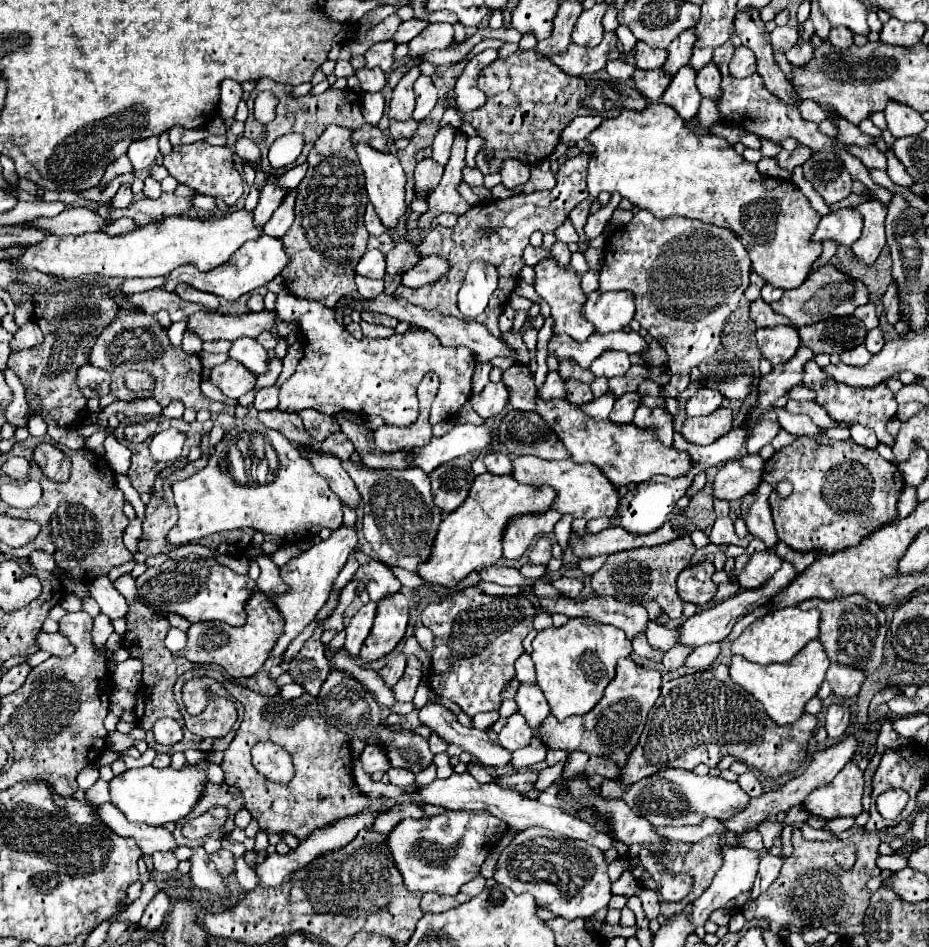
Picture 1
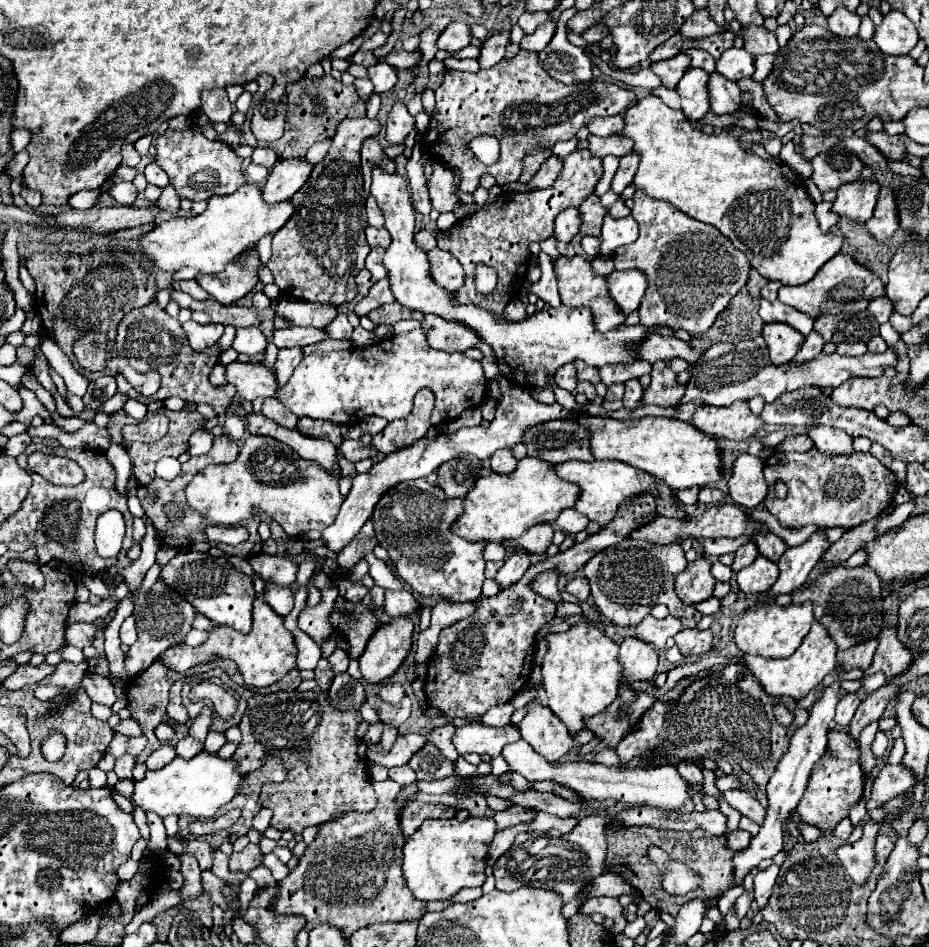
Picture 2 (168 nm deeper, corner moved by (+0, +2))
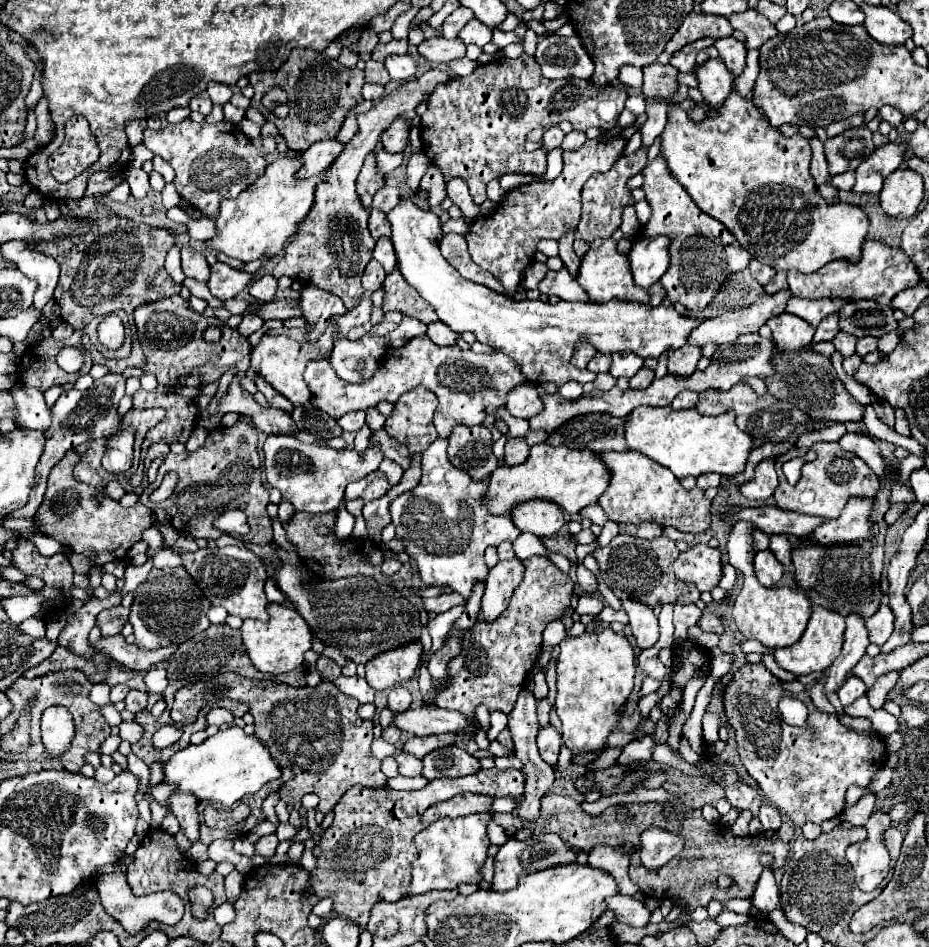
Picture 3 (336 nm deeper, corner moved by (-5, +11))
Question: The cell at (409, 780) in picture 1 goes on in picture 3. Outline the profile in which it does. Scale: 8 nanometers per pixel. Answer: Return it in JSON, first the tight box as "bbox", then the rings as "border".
{"bbox":[395,752,421,778],"border":[[[399,752],[397,756],[395,756],[395,760],[397,760],[397,766],[399,766],[399,774],[401,776],[409,776],[409,778],[413,778],[413,776],[421,776],[421,760],[419,758],[415,758],[415,756],[411,756],[411,754],[405,754],[405,752]]]}

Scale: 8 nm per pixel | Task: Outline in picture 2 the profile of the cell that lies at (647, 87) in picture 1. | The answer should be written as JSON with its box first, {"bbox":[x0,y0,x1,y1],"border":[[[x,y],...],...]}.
{"bbox":[650,53,690,89],"border":[[[680,53],[676,57],[672,57],[672,59],[664,59],[664,61],[652,63],[650,71],[660,77],[664,87],[674,89],[688,67],[690,67],[690,57],[686,53]]]}

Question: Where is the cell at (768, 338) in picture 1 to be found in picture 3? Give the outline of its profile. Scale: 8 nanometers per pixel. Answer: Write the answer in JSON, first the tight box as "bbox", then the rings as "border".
{"bbox":[767,312,815,350],"border":[[[783,312],[767,322],[767,326],[773,332],[773,340],[779,350],[801,350],[807,348],[813,340],[815,328],[811,324],[805,324],[799,316],[793,316],[789,312]]]}

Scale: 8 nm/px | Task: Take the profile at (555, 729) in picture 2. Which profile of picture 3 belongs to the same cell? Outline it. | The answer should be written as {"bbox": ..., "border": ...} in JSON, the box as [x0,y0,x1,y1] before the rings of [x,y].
{"bbox":[537,724,563,768],"border":[[[549,724],[547,728],[541,728],[541,730],[539,730],[537,746],[539,746],[541,758],[543,758],[547,764],[551,764],[553,768],[555,768],[555,764],[557,764],[561,744],[563,744],[561,734],[557,734],[557,730],[555,730],[551,724]]]}

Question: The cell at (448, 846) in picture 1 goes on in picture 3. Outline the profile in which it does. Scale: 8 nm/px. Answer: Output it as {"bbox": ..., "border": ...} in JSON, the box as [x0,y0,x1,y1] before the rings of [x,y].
{"bbox":[409,814,489,896],"border":[[[469,814],[463,818],[441,818],[429,824],[415,836],[419,858],[413,862],[413,880],[409,884],[409,896],[425,894],[431,890],[455,888],[461,882],[479,884],[481,866],[487,858],[487,822],[489,814]]]}

